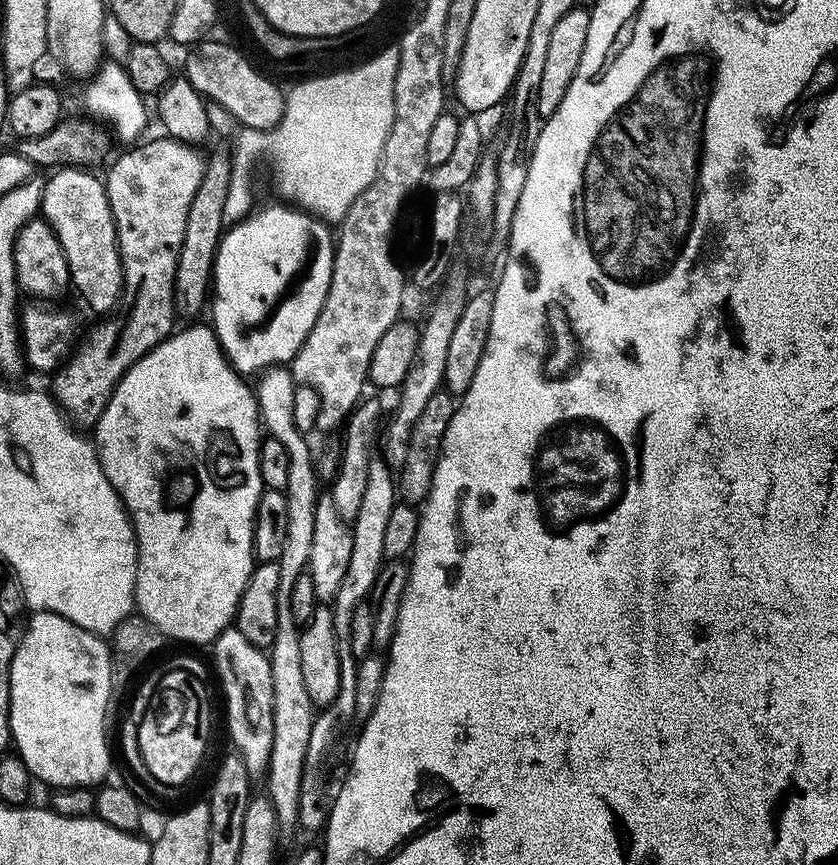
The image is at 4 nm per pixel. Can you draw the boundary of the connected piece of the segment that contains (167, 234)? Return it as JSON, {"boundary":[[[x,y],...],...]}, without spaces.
{"boundary":[[[163,138],[137,143],[129,152],[124,152],[108,168],[104,180],[104,189],[110,202],[112,217],[116,223],[116,241],[120,247],[120,265],[124,271],[124,291],[118,307],[111,314],[105,315],[73,347],[70,355],[51,377],[51,395],[60,405],[65,416],[77,429],[92,430],[102,418],[109,398],[117,381],[134,362],[138,362],[169,336],[173,335],[172,291],[174,290],[174,270],[176,254],[184,244],[186,234],[186,214],[190,214],[190,202],[198,194],[198,186],[204,180],[206,159],[199,147],[191,143]]]}

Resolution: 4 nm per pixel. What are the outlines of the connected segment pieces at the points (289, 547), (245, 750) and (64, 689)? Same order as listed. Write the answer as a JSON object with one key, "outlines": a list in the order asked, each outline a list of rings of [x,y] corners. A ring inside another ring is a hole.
{"outlines":[[[[284,366],[265,368],[259,373],[257,384],[254,384],[256,405],[260,407],[260,419],[267,435],[273,440],[282,442],[286,446],[288,455],[288,487],[284,497],[288,503],[288,526],[286,546],[279,558],[280,573],[284,586],[291,586],[300,574],[308,567],[310,546],[314,542],[314,518],[316,517],[316,480],[318,468],[312,464],[312,448],[308,445],[309,437],[300,432],[294,422],[294,394],[297,383],[292,378],[291,371]]],[[[229,626],[222,635],[216,637],[214,643],[211,645],[210,651],[212,651],[212,660],[216,663],[216,672],[220,675],[220,684],[224,687],[224,708],[228,711],[228,736],[232,739],[235,755],[242,758],[242,762],[246,764],[246,770],[251,774],[257,774],[257,772],[263,773],[268,767],[268,759],[271,757],[271,744],[274,738],[274,722],[272,721],[272,680],[271,680],[271,662],[269,660],[269,653],[265,649],[254,646],[254,642],[250,642],[250,638],[246,638],[246,634],[240,632],[239,627]]],[[[40,610],[33,616],[36,617],[27,621],[24,637],[10,666],[8,725],[12,731],[11,743],[17,748],[18,757],[31,775],[44,784],[53,784],[53,789],[99,785],[112,764],[108,736],[104,733],[108,699],[114,695],[109,645],[105,641],[103,644],[97,633],[88,632],[53,612]]]]}

